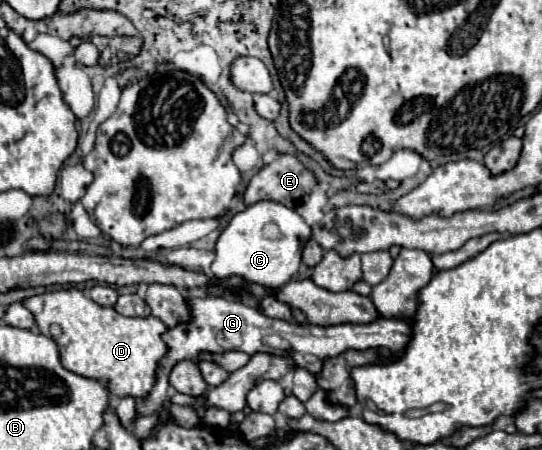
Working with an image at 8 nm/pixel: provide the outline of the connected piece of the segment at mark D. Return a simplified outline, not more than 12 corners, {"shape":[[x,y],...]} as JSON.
{"shape":[[76,288],[22,304],[58,324],[70,372],[144,398],[168,352],[158,318],[120,316]]}

